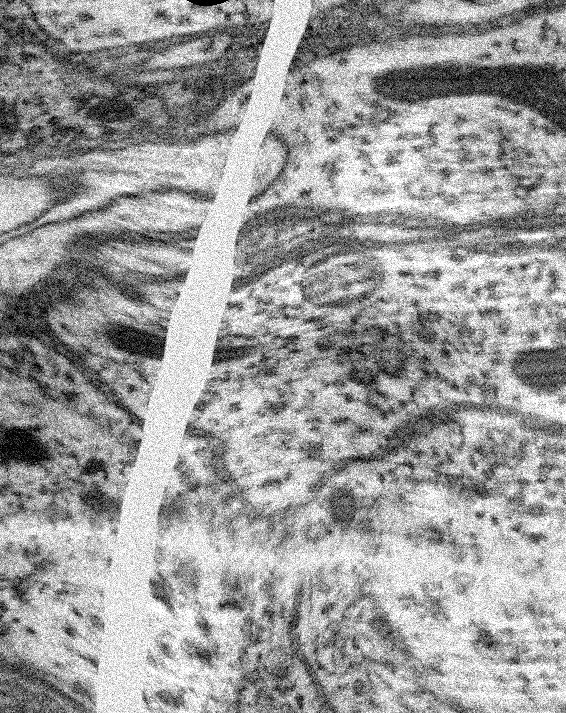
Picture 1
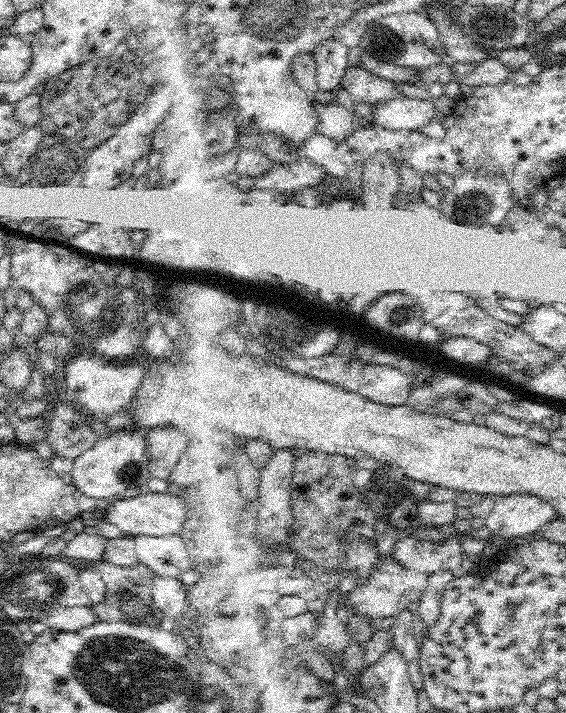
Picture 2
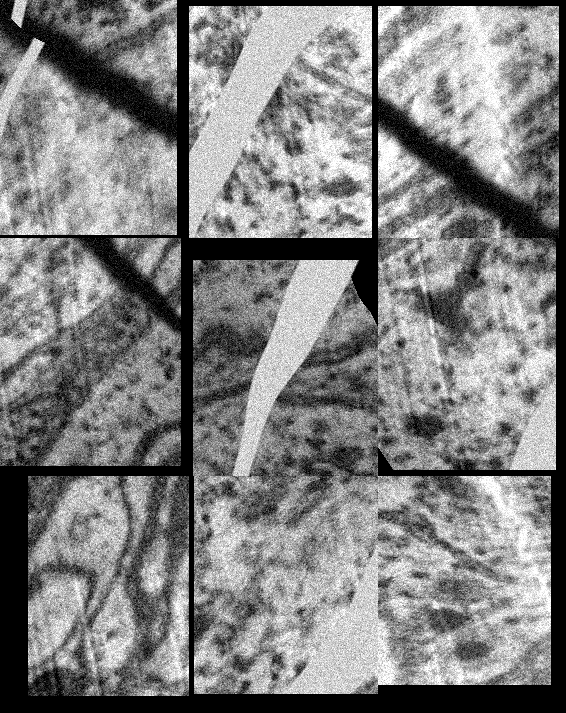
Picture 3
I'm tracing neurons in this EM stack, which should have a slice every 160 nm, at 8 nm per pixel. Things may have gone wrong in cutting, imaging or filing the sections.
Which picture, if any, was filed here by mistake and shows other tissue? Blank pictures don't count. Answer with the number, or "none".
2

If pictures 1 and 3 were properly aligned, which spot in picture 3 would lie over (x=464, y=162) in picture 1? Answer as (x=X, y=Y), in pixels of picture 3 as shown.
(x=465, y=135)

